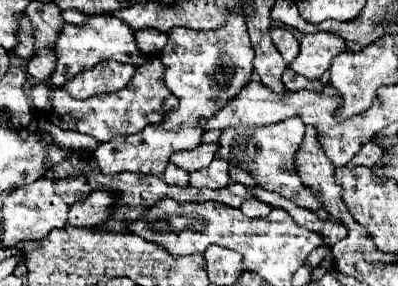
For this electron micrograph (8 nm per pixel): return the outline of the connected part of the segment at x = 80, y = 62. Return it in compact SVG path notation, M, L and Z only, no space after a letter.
M88 16L86 28L66 24L64 32L60 34L58 46L56 46L56 56L58 56L58 64L56 64L56 72L52 74L54 86L64 86L76 74L80 74L88 68L94 68L98 62L104 62L104 60L132 64L136 68L152 60L152 56L146 56L140 52L132 28L114 16Z

